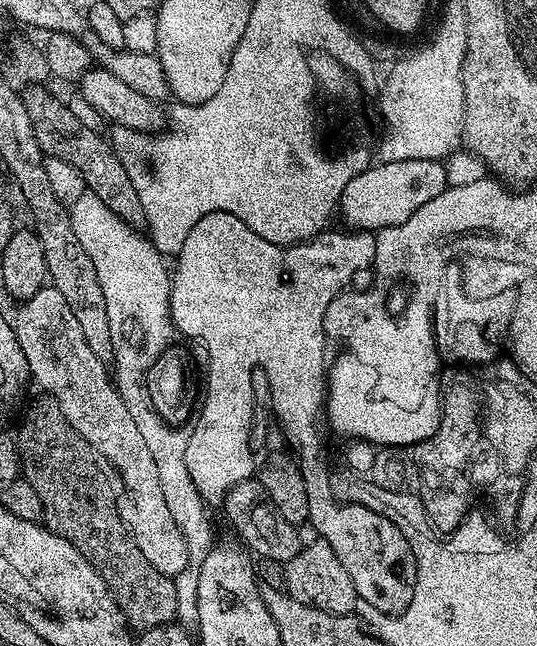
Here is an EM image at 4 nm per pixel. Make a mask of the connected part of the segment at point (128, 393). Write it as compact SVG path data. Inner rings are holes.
M84 191L70 207L70 222L82 250L86 250L86 254L90 254L90 262L94 262L98 286L102 286L102 298L106 298L106 322L110 322L114 357L114 383L120 391L122 402L126 402L126 410L130 410L130 418L134 418L134 426L138 426L150 455L154 457L154 466L158 466L158 486L162 486L162 498L166 498L170 515L174 522L178 522L182 538L186 538L188 565L174 578L178 594L176 614L179 623L192 626L198 621L200 567L214 547L212 524L208 521L210 508L198 494L190 478L190 470L185 469L188 432L171 428L162 422L148 393L150 366L154 366L154 362L174 340L170 314L170 268L164 265L167 264L165 257L160 255L151 240L118 218L118 214L114 214L114 210L110 210L102 198L90 191Z

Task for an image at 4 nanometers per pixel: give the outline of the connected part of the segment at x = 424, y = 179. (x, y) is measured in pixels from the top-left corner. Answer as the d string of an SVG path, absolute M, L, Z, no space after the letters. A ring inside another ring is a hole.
M403 160L402 162L376 162L373 163L362 174L350 178L346 185L346 190L342 190L342 198L338 205L339 215L344 215L344 220L349 229L363 230L375 233L377 230L388 227L398 226L404 223L420 206L442 194L448 187L446 170L443 163L438 160Z

